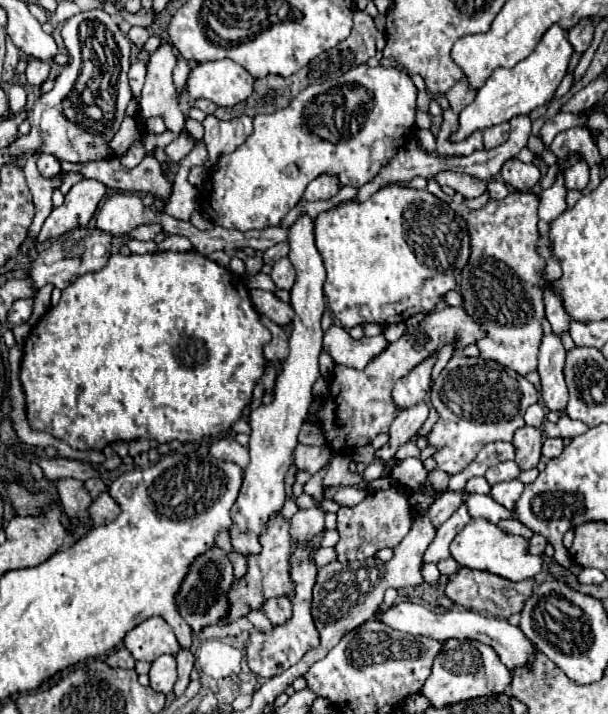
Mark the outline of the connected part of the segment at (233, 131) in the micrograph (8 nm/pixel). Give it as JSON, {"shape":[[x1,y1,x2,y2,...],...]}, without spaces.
{"shape":[[207,115,203,121,205,127,205,137,203,141,207,143,209,151,209,161,205,163,205,171,217,163,217,157,223,153,235,151,251,133,253,133,253,119,249,115,241,115,229,121,221,121,213,115]]}

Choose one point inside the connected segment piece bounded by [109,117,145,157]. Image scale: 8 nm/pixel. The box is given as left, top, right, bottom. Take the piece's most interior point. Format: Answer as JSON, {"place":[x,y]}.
{"place":[130,131]}

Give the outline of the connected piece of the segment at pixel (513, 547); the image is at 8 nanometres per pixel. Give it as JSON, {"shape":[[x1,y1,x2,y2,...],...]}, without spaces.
{"shape":[[485,519,469,521,451,541,449,553,461,567,491,571,509,581,523,581,527,577,535,577,543,565,543,559,539,555,527,553,527,541,523,537,501,533,501,529,497,525,493,525]]}

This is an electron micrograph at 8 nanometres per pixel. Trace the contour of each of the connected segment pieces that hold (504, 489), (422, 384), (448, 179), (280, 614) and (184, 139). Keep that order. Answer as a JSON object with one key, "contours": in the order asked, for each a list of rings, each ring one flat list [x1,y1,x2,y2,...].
{"contours":[[[513,479,513,481,507,481,507,483,499,483,499,485,493,485,491,487,491,499,501,503,503,507,507,509,515,509,515,503,517,499,521,497,523,493,523,483,519,479]],[[437,353,427,357,421,365,417,365,409,375,401,377,393,389,393,399,399,409,405,409,409,405,415,405,417,401,423,401,429,387,431,387,431,369,437,361]],[[445,171,445,173,439,173,434,177,434,180,439,185,447,185,455,191,459,191,465,199,473,199,473,197,479,197,485,189,485,183,481,179,475,179,475,177,469,177,465,173,455,173,455,171]],[[271,597,263,603,263,613,269,617,269,621,273,625,281,625,281,621,289,619,291,613,291,605,287,597]],[[183,131,169,147,165,147,165,153,171,157,171,161,173,163,179,163,191,149,195,147,195,139,193,139,193,135,191,133,187,133,187,131]]]}

